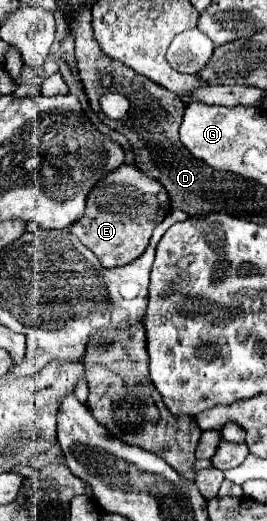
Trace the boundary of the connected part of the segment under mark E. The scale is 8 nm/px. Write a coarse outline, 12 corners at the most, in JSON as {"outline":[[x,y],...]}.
{"outline":[[125,164],[71,234],[105,268],[145,252],[169,194]]}

